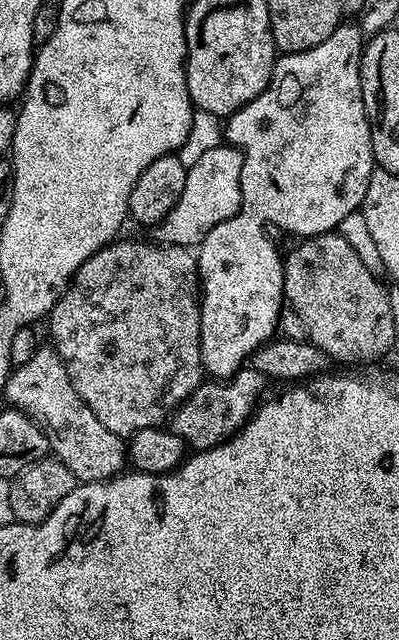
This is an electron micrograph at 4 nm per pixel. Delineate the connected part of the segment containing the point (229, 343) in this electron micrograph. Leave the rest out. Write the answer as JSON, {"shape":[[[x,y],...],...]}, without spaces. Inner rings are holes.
{"shape":[[[343,22],[336,30],[332,30],[331,36],[320,42],[320,46],[279,55],[274,62],[270,85],[225,121],[225,143],[239,149],[242,154],[242,208],[228,221],[230,272],[217,272],[210,268],[204,258],[198,260],[202,305],[200,354],[207,377],[225,378],[234,375],[261,344],[275,339],[277,333],[274,331],[278,328],[278,315],[284,309],[283,257],[280,252],[278,256],[273,242],[266,237],[266,216],[270,216],[270,196],[266,196],[266,188],[282,188],[282,200],[290,200],[290,196],[286,196],[290,188],[330,188],[330,216],[334,216],[338,225],[346,222],[353,212],[355,215],[362,207],[370,175],[376,167],[358,69],[363,47],[364,35],[359,25]]]}

